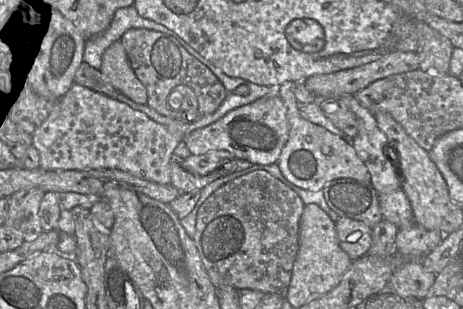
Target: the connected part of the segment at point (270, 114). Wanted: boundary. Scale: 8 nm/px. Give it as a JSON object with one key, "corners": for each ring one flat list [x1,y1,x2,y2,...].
{"corners":[[274,89,274,94,235,108,214,123,192,131,185,136,184,142,192,155,225,150,235,158,247,160,252,164,270,165,278,162,288,134,287,107,277,94,277,89]]}

